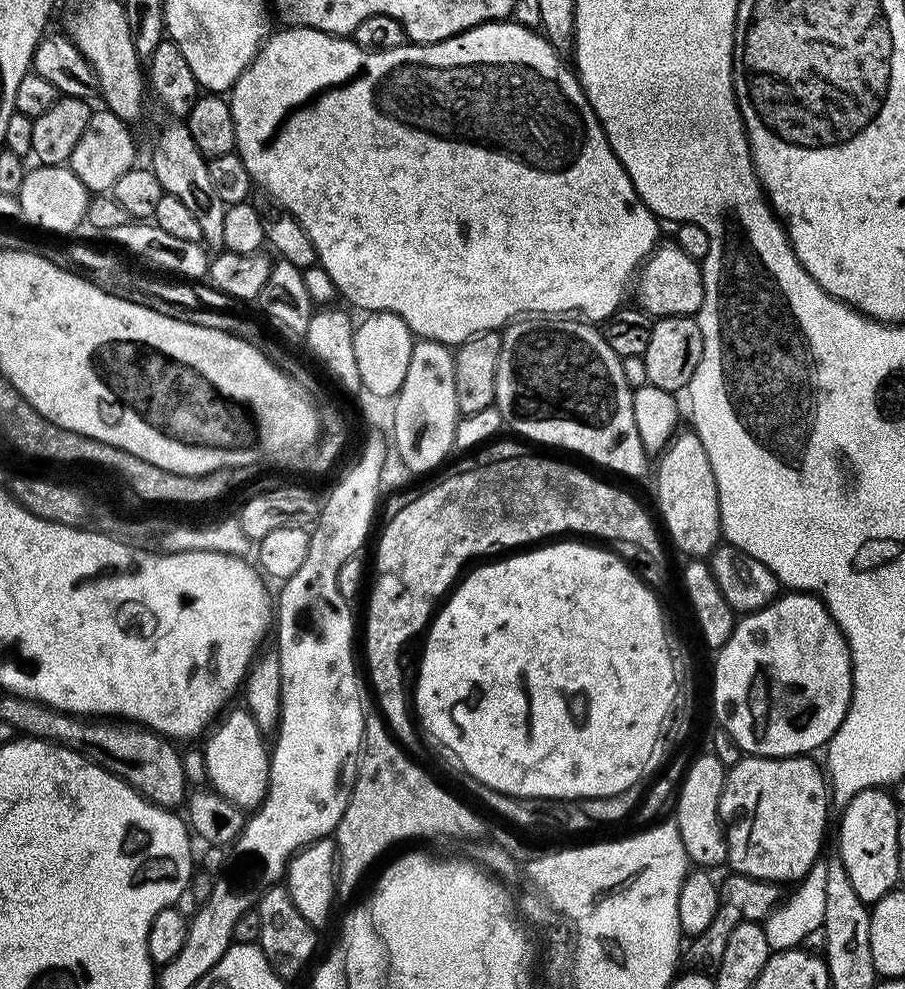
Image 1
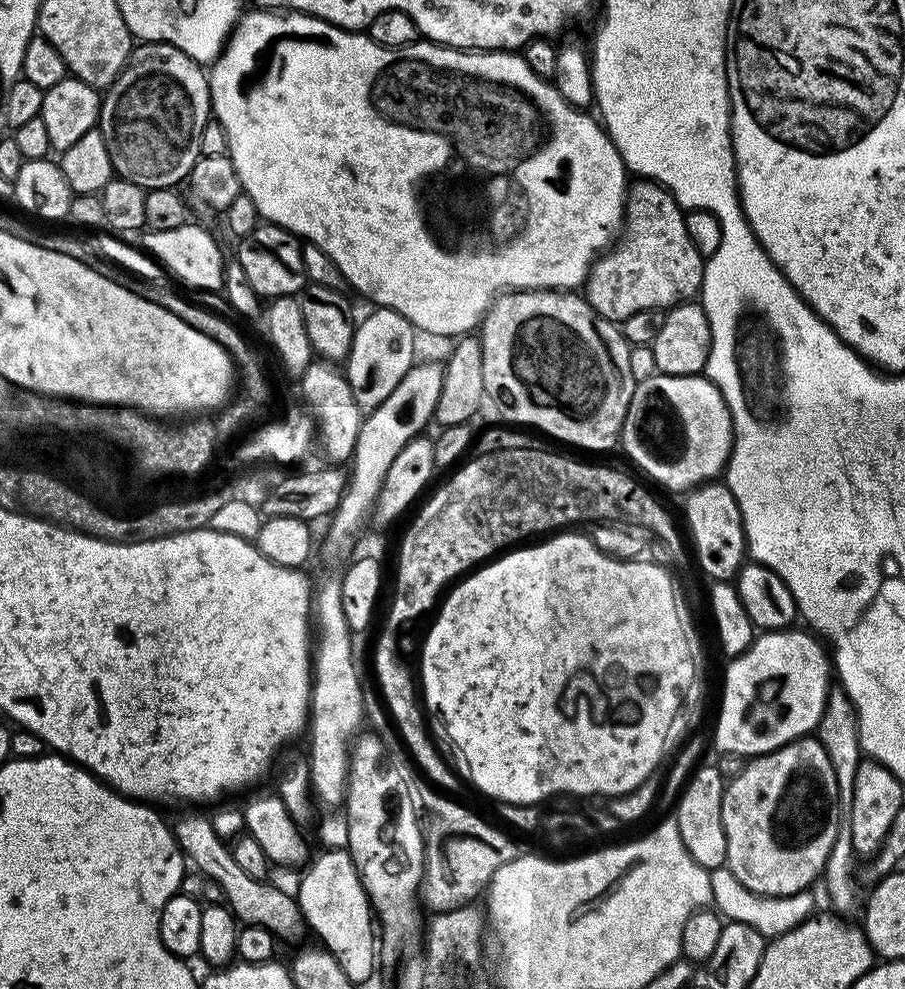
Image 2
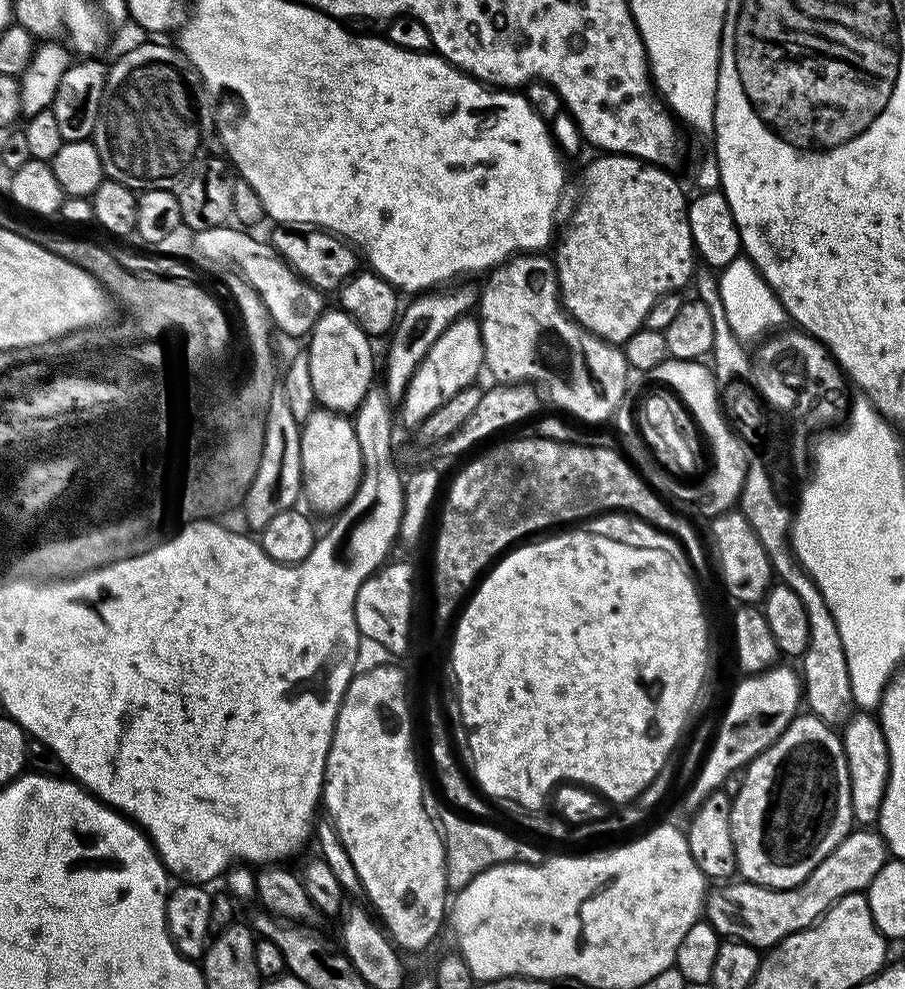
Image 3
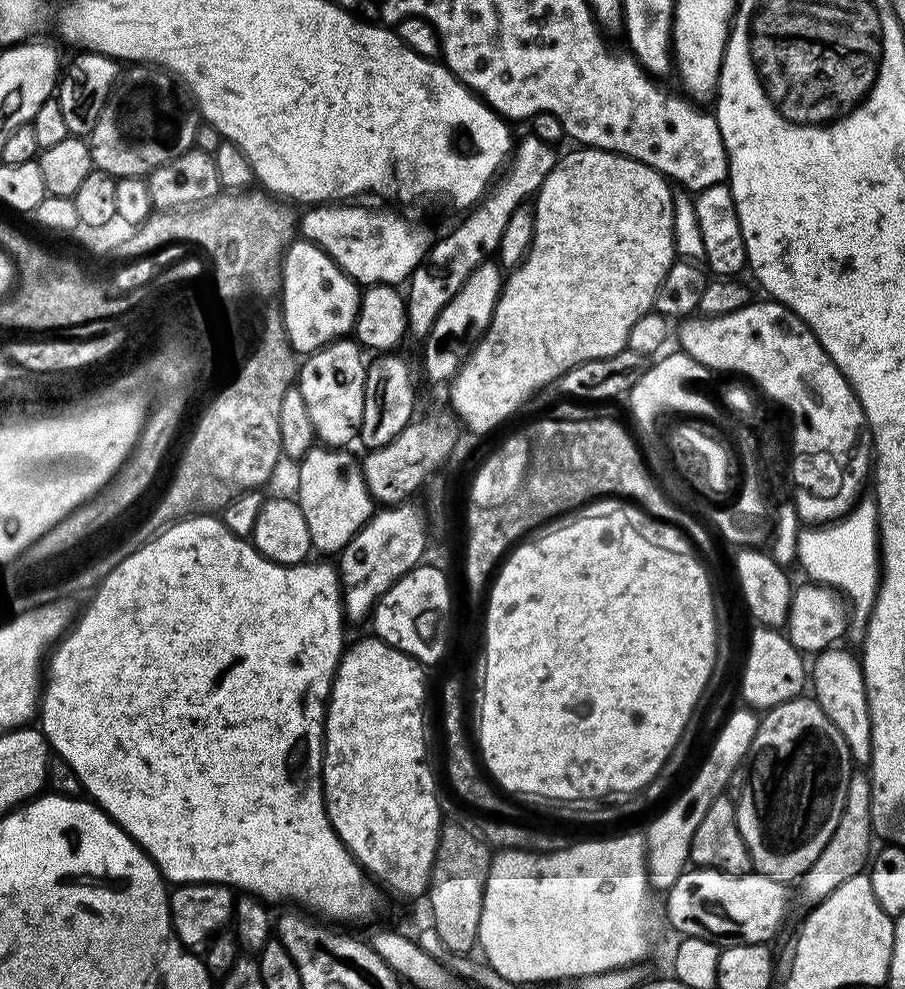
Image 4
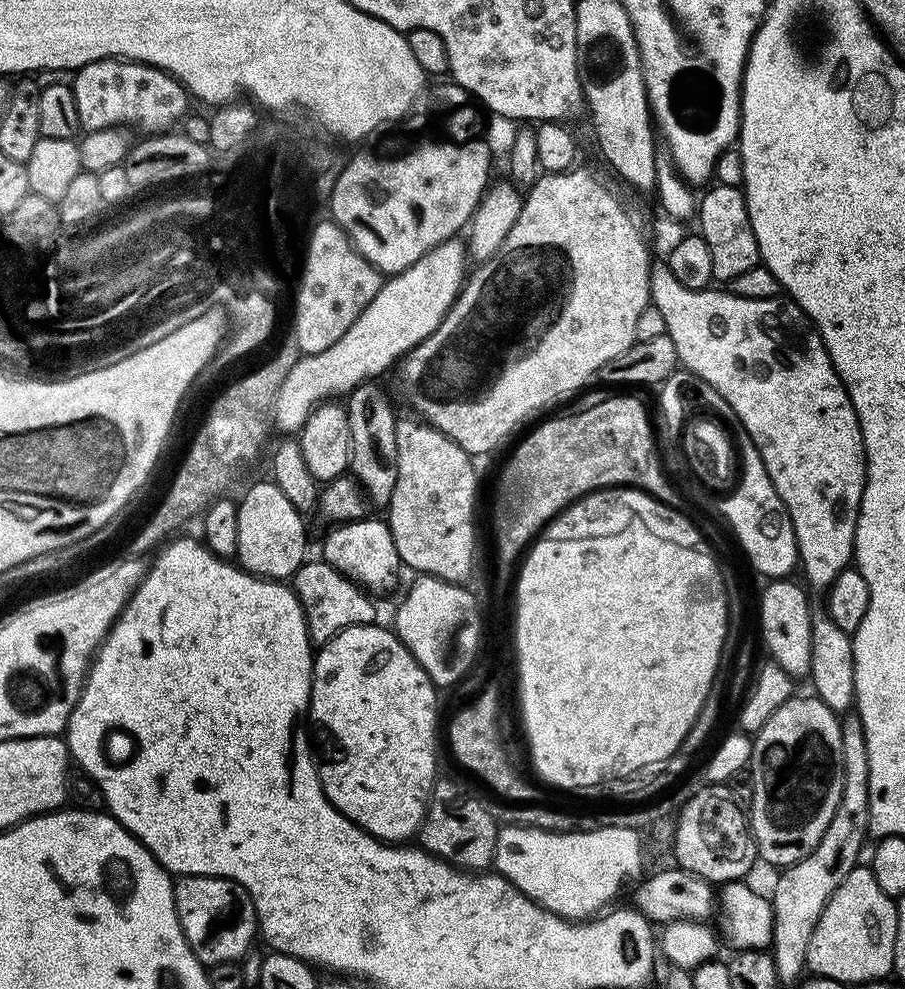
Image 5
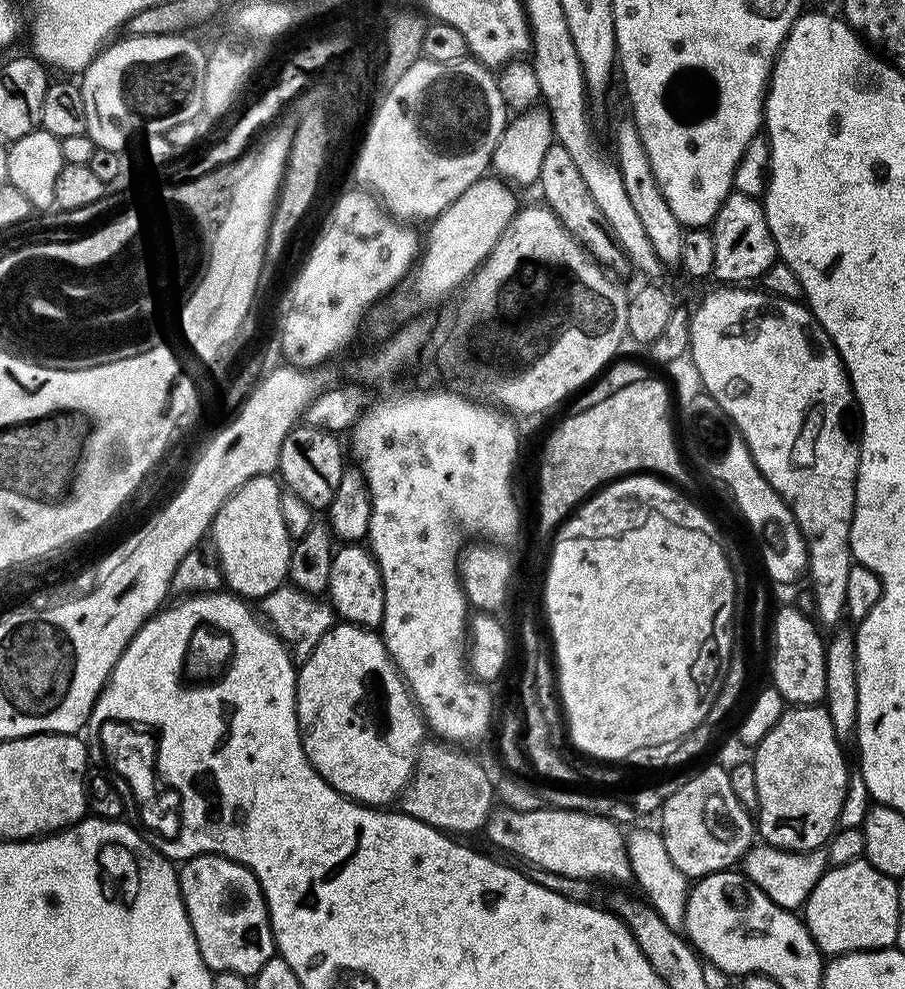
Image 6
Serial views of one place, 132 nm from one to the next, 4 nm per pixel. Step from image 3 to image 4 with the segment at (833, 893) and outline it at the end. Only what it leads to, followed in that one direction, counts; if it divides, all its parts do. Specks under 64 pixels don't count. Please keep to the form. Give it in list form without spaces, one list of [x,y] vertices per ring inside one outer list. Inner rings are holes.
[[[688,868],[674,886],[666,890],[666,916],[671,926],[683,937],[702,937],[725,947],[740,944],[765,944],[777,934],[788,910],[788,892],[781,881],[756,871],[740,876],[720,872],[716,868]]]

